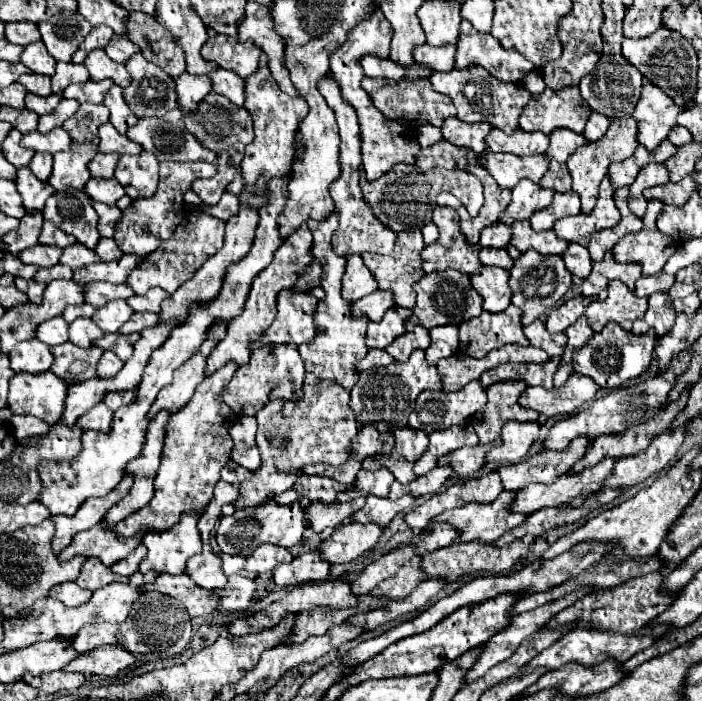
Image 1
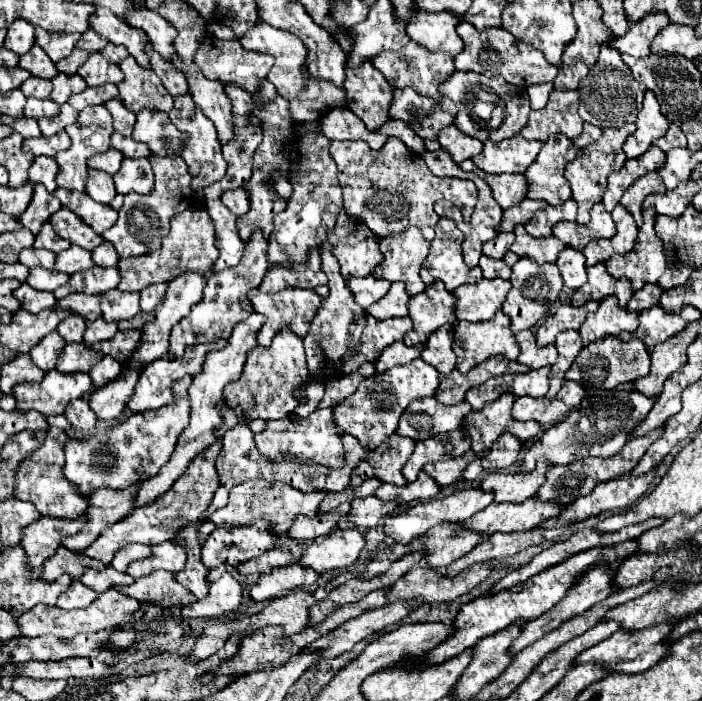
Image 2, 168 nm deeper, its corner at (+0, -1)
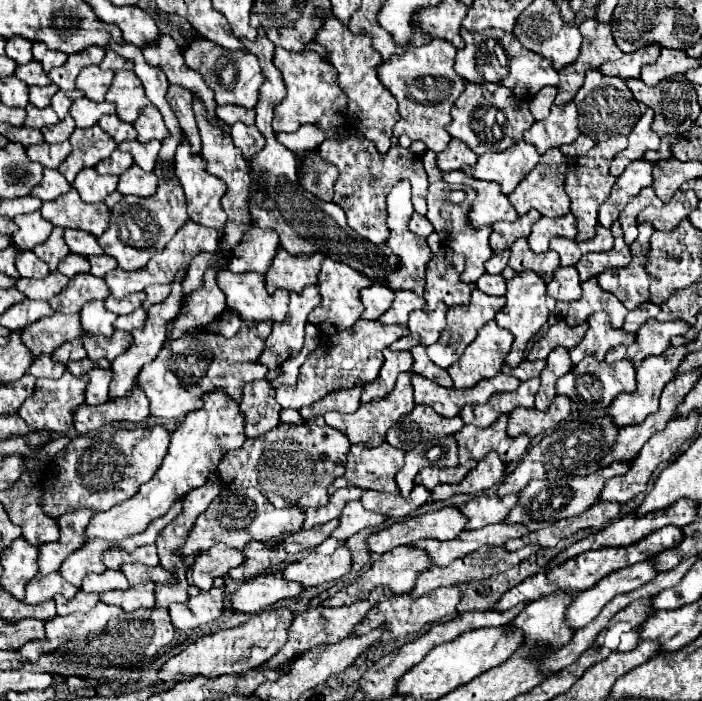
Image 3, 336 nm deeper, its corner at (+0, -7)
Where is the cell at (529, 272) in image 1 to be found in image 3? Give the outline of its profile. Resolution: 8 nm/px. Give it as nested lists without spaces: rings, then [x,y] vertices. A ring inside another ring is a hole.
[[[519,272],[519,274],[515,274],[513,280],[507,282],[505,306],[495,316],[495,322],[501,328],[507,328],[515,336],[511,352],[503,358],[505,366],[515,368],[515,366],[519,366],[525,360],[525,350],[527,350],[529,340],[541,330],[541,326],[549,320],[549,316],[553,312],[555,312],[555,300],[551,300],[551,296],[547,296],[545,282],[539,280],[539,276],[535,276],[535,272]]]

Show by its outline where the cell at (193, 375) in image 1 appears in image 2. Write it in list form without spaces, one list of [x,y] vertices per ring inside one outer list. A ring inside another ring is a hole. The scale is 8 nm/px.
[[[183,376],[173,382],[173,404],[133,414],[111,432],[99,432],[89,440],[71,440],[65,450],[63,474],[75,482],[83,494],[91,494],[91,490],[97,490],[99,486],[127,486],[127,482],[135,482],[143,470],[155,476],[159,468],[169,462],[179,434],[189,426],[189,404],[185,396],[191,380],[191,376]]]

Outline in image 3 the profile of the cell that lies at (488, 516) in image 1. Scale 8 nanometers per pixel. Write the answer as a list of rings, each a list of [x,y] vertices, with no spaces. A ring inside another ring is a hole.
[[[399,546],[399,548],[393,548],[391,552],[385,552],[375,564],[373,564],[373,570],[369,568],[357,582],[341,588],[335,596],[327,598],[321,606],[323,608],[335,608],[335,606],[351,606],[353,602],[359,602],[359,600],[365,600],[371,590],[375,586],[383,586],[389,590],[389,594],[393,596],[399,596],[399,594],[407,594],[413,584],[415,584],[415,578],[419,576],[419,572],[423,572],[423,568],[429,568],[431,564],[427,564],[427,556],[423,556],[423,552],[411,552],[411,548],[407,546]]]

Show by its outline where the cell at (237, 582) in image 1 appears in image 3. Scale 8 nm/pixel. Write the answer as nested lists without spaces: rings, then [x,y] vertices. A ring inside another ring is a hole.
[[[211,588],[209,592],[199,592],[191,596],[185,604],[171,604],[169,614],[175,628],[187,630],[211,620],[217,620],[223,612],[223,592]]]

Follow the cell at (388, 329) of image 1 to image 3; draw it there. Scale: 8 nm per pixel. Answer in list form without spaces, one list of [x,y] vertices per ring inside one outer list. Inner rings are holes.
[[[359,320],[353,328],[341,330],[327,340],[323,340],[305,360],[301,366],[301,374],[295,386],[279,386],[275,390],[275,400],[281,404],[281,408],[293,408],[299,410],[303,406],[319,402],[323,396],[335,390],[353,388],[353,386],[365,386],[369,382],[375,382],[379,376],[379,370],[383,366],[383,348],[391,346],[395,340],[407,336],[407,326],[403,324],[383,324],[379,320],[367,322]]]

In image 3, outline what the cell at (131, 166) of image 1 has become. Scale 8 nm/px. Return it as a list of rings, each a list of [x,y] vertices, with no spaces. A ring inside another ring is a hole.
[[[133,164],[127,172],[119,176],[117,192],[123,196],[151,196],[155,194],[155,188],[159,186],[159,178],[155,172],[143,172],[137,164]]]

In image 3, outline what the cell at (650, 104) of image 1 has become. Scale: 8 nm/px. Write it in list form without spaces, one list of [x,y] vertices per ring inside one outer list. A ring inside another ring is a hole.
[[[647,108],[647,112],[641,116],[641,120],[635,124],[635,128],[631,130],[629,138],[629,146],[619,152],[619,156],[615,156],[615,160],[611,160],[611,176],[621,176],[625,166],[633,160],[639,160],[647,150],[657,150],[659,148],[659,136],[651,130],[651,122],[653,122],[653,112]]]

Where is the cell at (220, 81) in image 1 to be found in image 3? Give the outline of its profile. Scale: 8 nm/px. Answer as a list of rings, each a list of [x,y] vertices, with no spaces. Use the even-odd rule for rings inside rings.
[[[225,104],[225,106],[217,106],[215,108],[215,114],[219,116],[219,120],[223,120],[225,124],[235,124],[235,122],[243,122],[247,126],[255,124],[255,110],[247,110],[247,108],[235,108],[231,104]]]

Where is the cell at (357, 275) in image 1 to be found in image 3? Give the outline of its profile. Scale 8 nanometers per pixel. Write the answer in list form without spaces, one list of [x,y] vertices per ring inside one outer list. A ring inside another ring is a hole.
[[[373,284],[361,292],[361,300],[365,304],[361,318],[363,320],[377,320],[391,306],[393,290],[387,288],[385,284]]]

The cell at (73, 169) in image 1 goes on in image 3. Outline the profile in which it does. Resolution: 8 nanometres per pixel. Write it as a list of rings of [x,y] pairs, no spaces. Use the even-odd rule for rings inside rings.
[[[97,124],[91,128],[75,128],[75,132],[69,138],[73,152],[67,156],[67,160],[59,166],[59,172],[67,178],[69,184],[73,184],[75,176],[83,168],[93,168],[97,162],[107,158],[115,148],[115,140],[107,136]]]

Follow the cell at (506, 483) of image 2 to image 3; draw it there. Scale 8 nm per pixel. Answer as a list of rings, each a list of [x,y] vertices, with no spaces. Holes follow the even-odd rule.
[[[477,496],[473,500],[469,500],[467,504],[461,506],[463,516],[467,516],[467,524],[465,530],[477,530],[483,528],[487,524],[497,524],[503,522],[503,516],[507,516],[507,512],[515,506],[515,496]]]

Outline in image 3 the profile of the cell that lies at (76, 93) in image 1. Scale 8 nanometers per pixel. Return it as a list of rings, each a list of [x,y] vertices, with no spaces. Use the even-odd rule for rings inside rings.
[[[79,98],[69,112],[79,128],[91,128],[101,116],[115,114],[115,106],[111,102],[93,102],[87,98]]]

